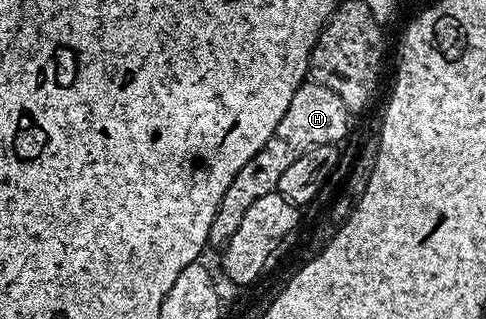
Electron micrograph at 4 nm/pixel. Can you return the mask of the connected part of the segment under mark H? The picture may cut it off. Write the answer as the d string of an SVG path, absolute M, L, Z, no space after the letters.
M306 81L295 91L295 96L288 105L287 113L283 113L283 118L275 127L275 133L268 138L267 145L235 173L235 181L227 185L227 193L223 193L223 201L219 201L219 209L215 213L215 221L211 221L209 230L210 248L224 248L225 242L239 229L239 221L243 221L243 213L259 197L277 190L277 179L283 177L287 165L291 165L296 158L307 153L308 149L315 145L340 144L349 131L349 119L351 113L343 105L343 99L337 93L327 89L322 83Z

